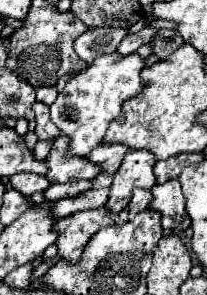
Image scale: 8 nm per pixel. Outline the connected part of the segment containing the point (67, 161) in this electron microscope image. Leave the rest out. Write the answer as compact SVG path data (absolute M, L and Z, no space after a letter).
M60 135L54 145L52 151L46 159L46 163L50 165L48 171L48 181L50 183L68 183L74 179L94 179L100 173L100 167L90 163L86 157L76 157L70 153L70 137Z

